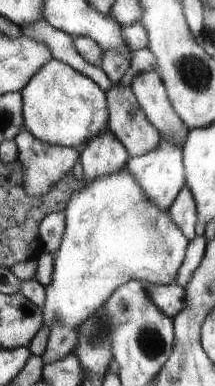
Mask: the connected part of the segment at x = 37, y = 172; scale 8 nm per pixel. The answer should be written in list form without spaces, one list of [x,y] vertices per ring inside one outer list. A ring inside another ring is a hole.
[[[22,130],[16,139],[27,173],[27,192],[41,198],[74,171],[83,154],[71,147],[46,145],[30,130]]]

